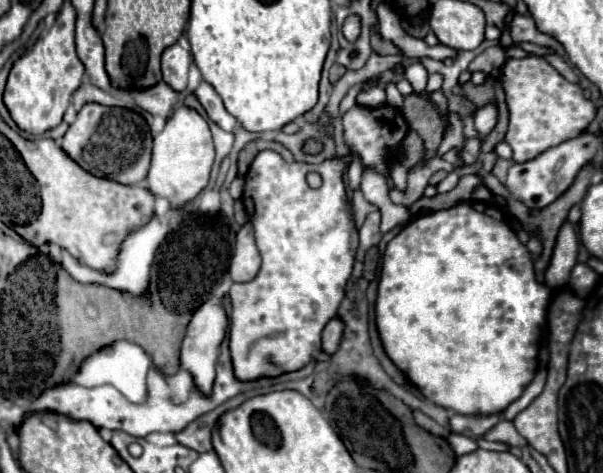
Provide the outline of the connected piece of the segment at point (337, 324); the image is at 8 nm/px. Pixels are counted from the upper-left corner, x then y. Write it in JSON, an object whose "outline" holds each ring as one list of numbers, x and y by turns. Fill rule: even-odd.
{"outline":[[339,318,329,320,329,324,325,326,325,330,321,334,321,348,325,354,333,354,339,348,341,334,343,334,343,322]]}

